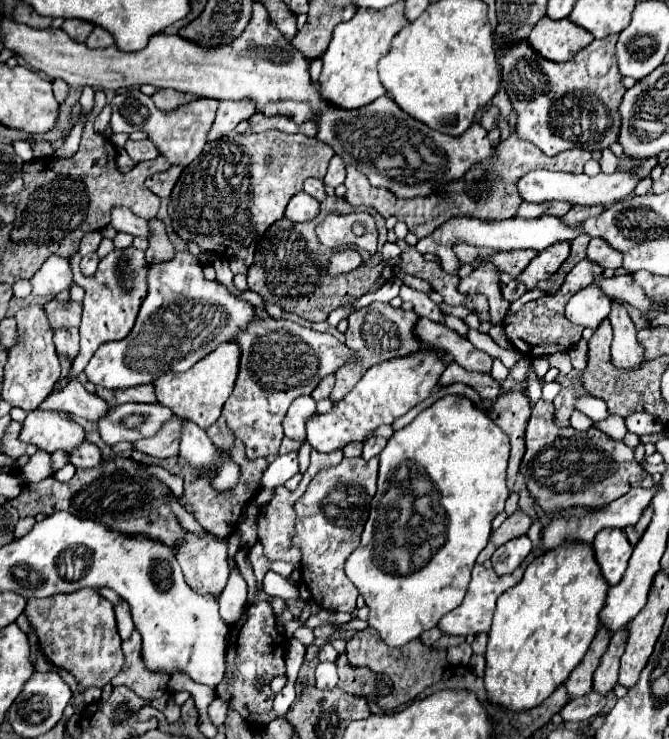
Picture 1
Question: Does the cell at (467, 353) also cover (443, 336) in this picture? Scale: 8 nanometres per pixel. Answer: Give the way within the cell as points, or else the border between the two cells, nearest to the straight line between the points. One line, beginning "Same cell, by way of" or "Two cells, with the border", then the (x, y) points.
Same cell, by way of (454, 347)

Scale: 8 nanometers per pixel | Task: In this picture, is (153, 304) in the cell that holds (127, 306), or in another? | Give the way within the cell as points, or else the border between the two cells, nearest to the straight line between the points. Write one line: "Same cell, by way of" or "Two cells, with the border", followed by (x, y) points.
Two cells, with the border (84, 372), (88, 361), (98, 350), (98, 347), (110, 341), (125, 339), (134, 328), (139, 308), (147, 295), (148, 284), (146, 277), (149, 264)

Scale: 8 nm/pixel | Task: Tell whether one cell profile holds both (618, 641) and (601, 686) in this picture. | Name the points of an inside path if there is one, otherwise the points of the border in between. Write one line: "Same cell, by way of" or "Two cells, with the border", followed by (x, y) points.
Same cell, by way of (607, 664)

